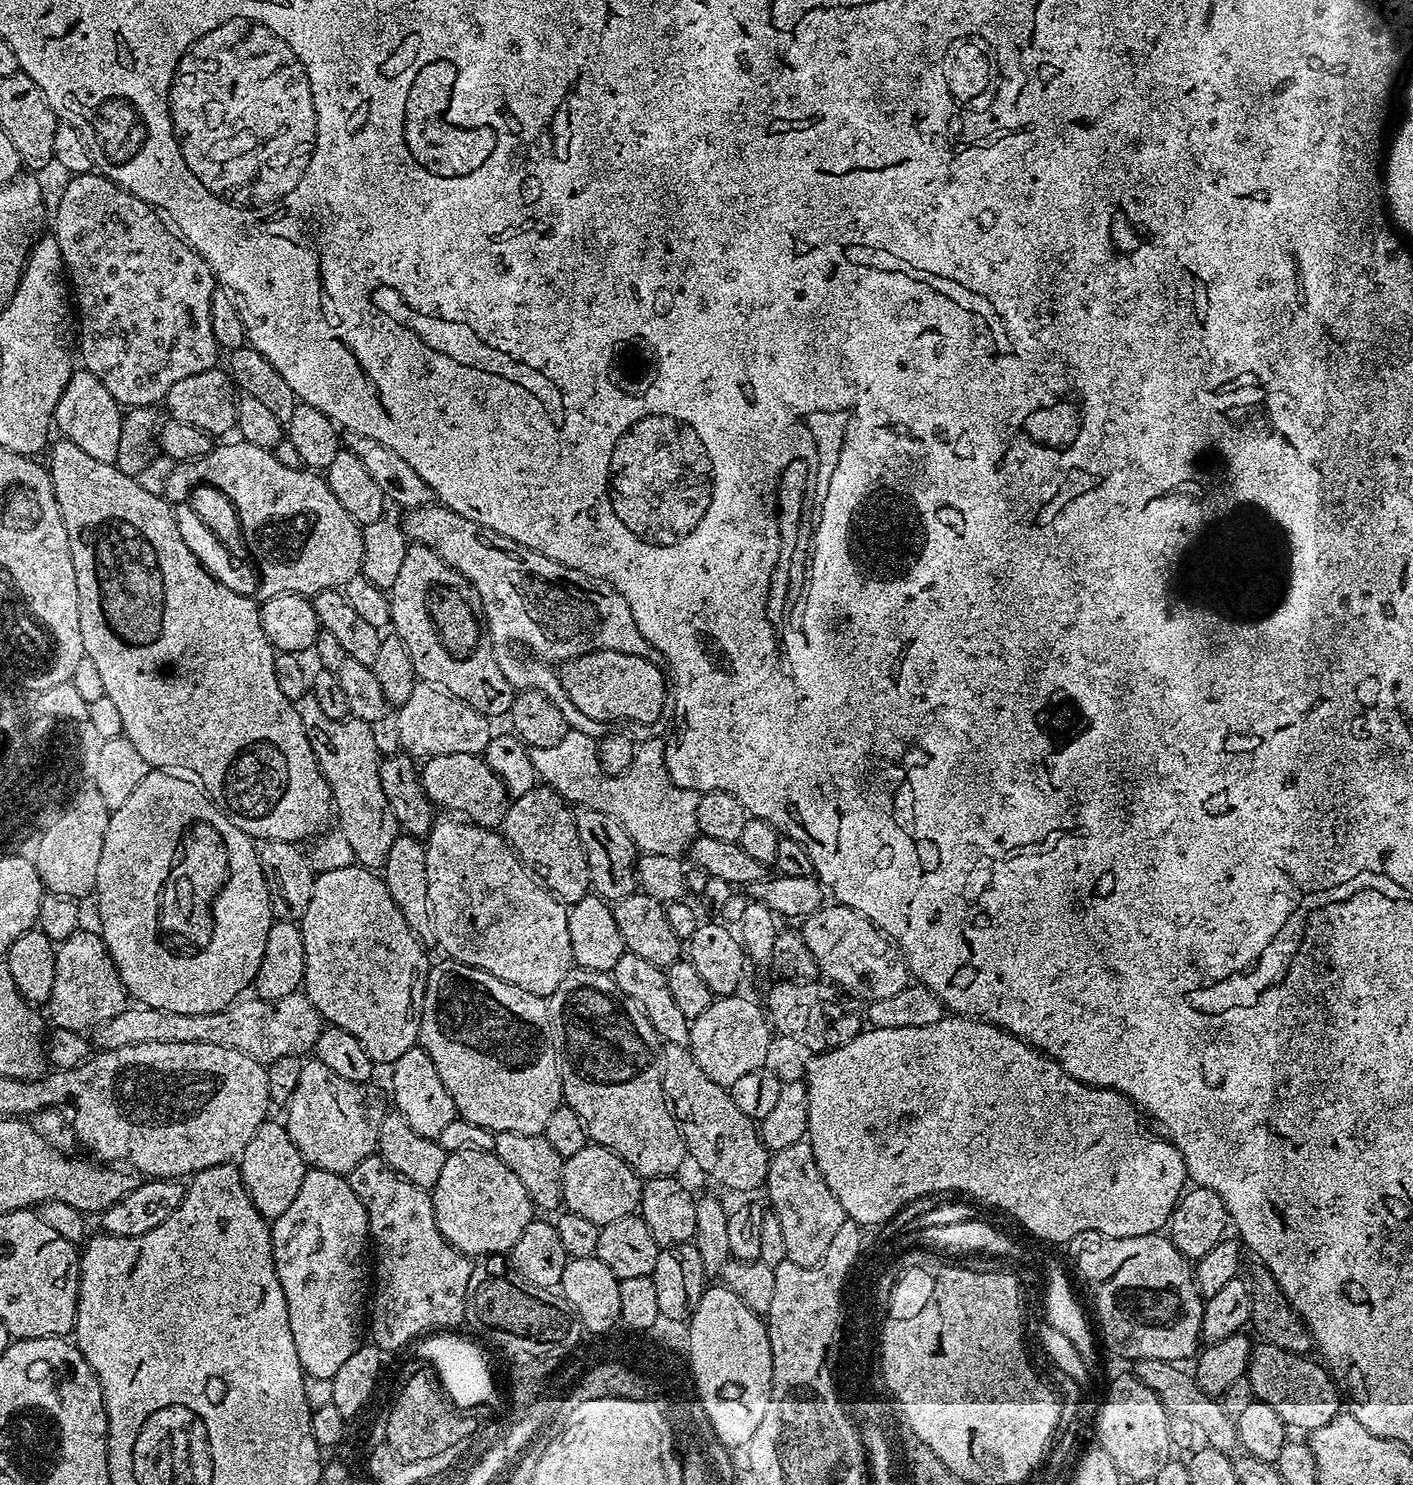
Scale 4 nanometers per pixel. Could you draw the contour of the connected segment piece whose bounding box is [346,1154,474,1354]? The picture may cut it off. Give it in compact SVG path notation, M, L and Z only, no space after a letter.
M379 1154L358 1162L346 1179L366 1210L370 1248L376 1251L376 1276L374 1272L374 1291L370 1296L371 1343L392 1354L411 1340L412 1344L429 1334L461 1327L466 1286L474 1264L444 1241L434 1218L431 1195L385 1168Z

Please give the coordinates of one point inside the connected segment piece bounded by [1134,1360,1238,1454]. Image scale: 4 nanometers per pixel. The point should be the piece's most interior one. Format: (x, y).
(1179, 1395)

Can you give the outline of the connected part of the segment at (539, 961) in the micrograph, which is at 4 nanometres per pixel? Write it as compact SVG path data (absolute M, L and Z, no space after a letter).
M460 818L437 819L432 829L428 831L424 853L426 854L426 886L428 887L428 901L432 911L432 925L436 931L436 944L444 951L445 957L456 960L460 964L469 964L472 968L486 970L494 974L494 978L502 978L502 982L510 982L510 986L522 986L522 990L530 990L530 994L552 996L558 990L558 982L566 978L573 971L574 961L570 950L570 930L568 929L568 908L557 900L527 868L521 864L516 853L508 846L507 840L499 831L490 828L480 828L477 824L465 822Z

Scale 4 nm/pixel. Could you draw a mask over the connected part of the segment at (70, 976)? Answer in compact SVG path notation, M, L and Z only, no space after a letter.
M75 932L56 944L54 990L46 1005L48 1016L57 1028L66 1030L91 1029L109 1016L116 1016L126 1007L124 983L116 973L103 939L94 932Z

